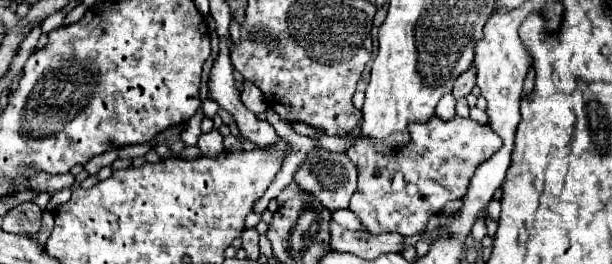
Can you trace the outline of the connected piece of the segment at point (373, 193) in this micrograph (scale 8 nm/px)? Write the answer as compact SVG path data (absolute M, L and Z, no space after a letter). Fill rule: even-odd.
M433 116L425 124L411 124L409 130L411 142L401 148L401 152L393 152L391 156L381 156L367 138L357 138L355 144L347 150L349 158L359 168L359 188L357 194L353 194L351 198L351 212L367 226L371 234L397 232L401 236L415 236L425 232L429 218L433 214L439 214L447 202L465 196L469 180L473 178L477 166L501 148L501 138L489 126L481 126L471 118L461 116L455 116L449 122L443 122Z

